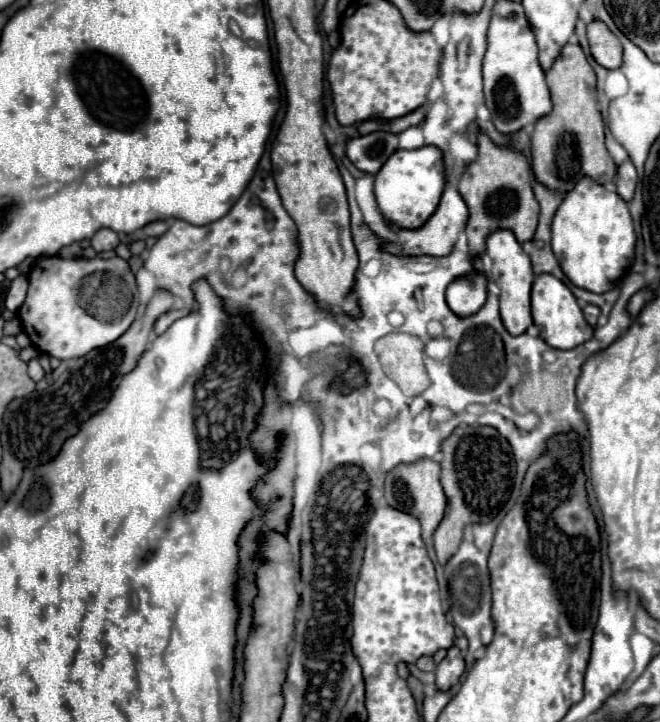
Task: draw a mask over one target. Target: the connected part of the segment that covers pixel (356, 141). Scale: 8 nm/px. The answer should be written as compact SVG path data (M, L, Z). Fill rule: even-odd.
M371 132L367 136L349 138L345 146L347 158L363 172L377 174L385 160L397 150L397 136L389 132Z

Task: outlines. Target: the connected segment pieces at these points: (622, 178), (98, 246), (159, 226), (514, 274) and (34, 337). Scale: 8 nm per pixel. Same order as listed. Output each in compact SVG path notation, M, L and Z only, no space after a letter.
M625 160L621 166L619 166L619 172L617 172L617 194L629 202L633 198L633 192L635 192L635 184L637 184L637 170L635 166L631 164L631 160Z
M101 228L99 232L95 232L95 236L91 238L91 246L97 252L109 252L115 250L115 246L119 244L119 234L109 230L109 228Z
M151 222L151 224L147 224L147 226L141 230L141 234L143 234L143 236L155 236L155 238L159 238L167 228L169 228L167 222Z
M495 230L489 234L487 238L487 250L485 250L491 260L493 260L493 268L491 268L491 274L489 278L501 288L501 320L507 328L509 334L517 336L517 334L523 334L531 324L531 284L533 284L533 268L531 268L531 258L523 252L521 244L517 242L515 234L511 230Z
M39 258L29 272L29 290L19 318L23 330L43 354L59 360L79 358L115 342L135 320L139 292L129 264L121 258Z

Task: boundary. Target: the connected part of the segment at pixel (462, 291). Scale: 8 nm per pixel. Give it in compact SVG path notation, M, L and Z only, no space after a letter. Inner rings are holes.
M481 272L459 276L459 280L455 280L455 284L449 284L447 288L449 308L459 316L475 314L485 304L487 286L489 286L489 278Z

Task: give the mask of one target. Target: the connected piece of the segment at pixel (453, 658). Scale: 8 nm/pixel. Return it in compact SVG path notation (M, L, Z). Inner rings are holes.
M451 646L451 648L447 650L445 660L443 660L443 662L437 666L437 670L435 670L435 676L437 676L435 686L437 686L439 690L449 690L453 684L459 682L459 678L461 678L463 672L465 672L463 656L461 656L461 652L459 652L457 646Z

